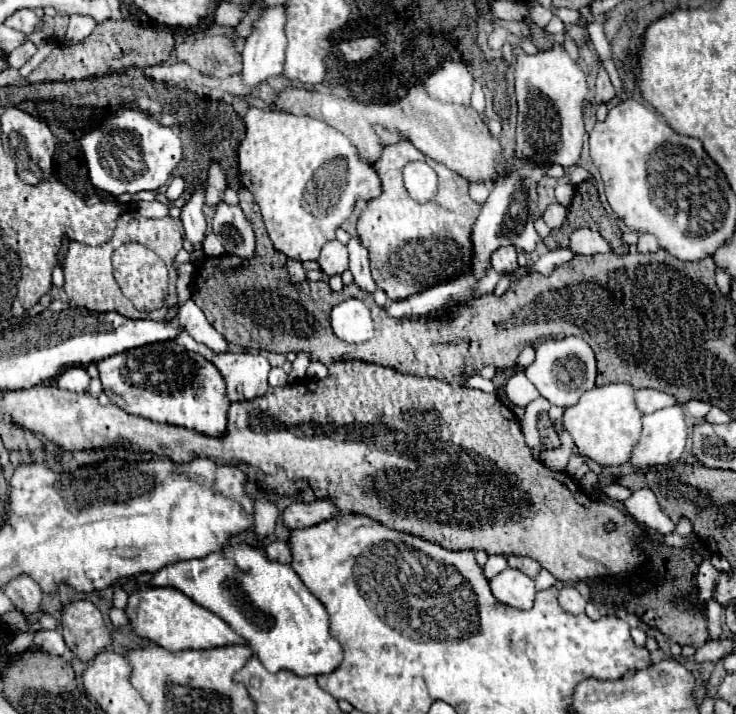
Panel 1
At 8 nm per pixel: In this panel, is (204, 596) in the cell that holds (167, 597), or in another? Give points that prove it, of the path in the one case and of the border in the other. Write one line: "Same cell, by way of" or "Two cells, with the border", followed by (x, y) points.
Two cells, with the border (148, 585), (150, 587), (171, 587), (180, 590), (185, 596), (189, 596), (193, 602), (225, 620), (239, 636), (243, 636), (247, 640), (248, 645)

